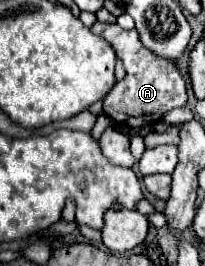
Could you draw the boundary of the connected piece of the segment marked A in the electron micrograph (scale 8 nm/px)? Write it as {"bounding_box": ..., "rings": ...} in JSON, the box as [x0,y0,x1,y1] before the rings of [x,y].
{"bounding_box":[101,24,187,128],"rings":[[[105,24],[101,38],[105,38],[113,46],[127,72],[125,78],[119,84],[115,84],[109,90],[109,94],[105,94],[103,100],[103,114],[107,114],[113,122],[139,128],[143,124],[139,122],[143,120],[143,116],[147,116],[151,122],[159,122],[165,112],[169,112],[171,108],[179,108],[187,102],[185,80],[179,74],[177,66],[159,60],[153,52],[143,48],[135,30],[123,30],[119,24]]]}

